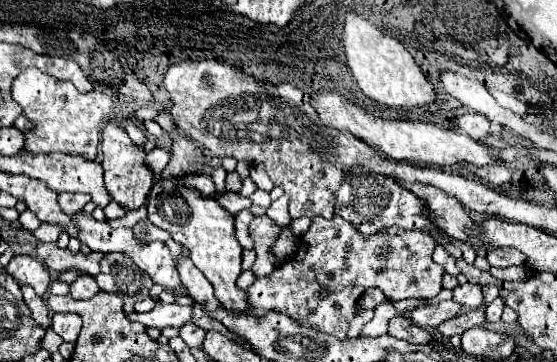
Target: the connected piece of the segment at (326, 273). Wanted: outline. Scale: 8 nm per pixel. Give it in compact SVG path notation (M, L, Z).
M340 215L332 219L314 217L310 229L302 235L298 253L248 287L250 305L254 305L252 315L282 311L300 325L346 339L348 323L356 315L356 301L370 287L382 289L390 301L430 299L440 293L444 269L432 261L434 247L436 241L422 231L388 227L376 235L362 237Z

